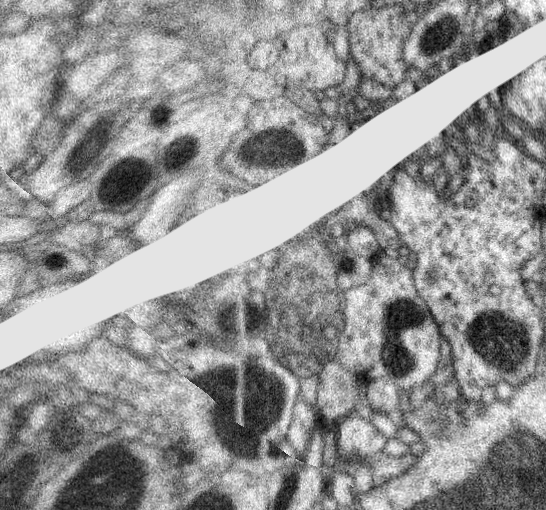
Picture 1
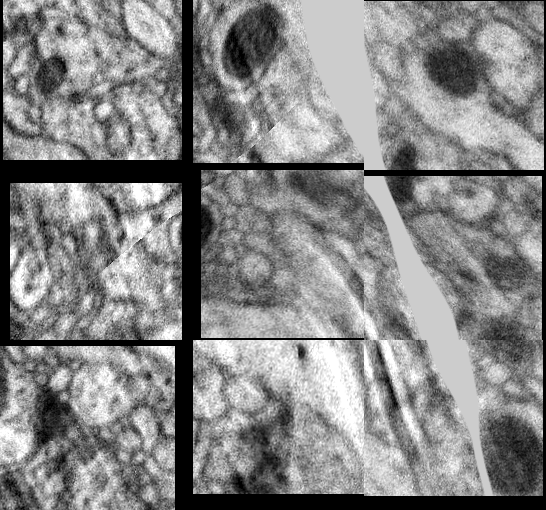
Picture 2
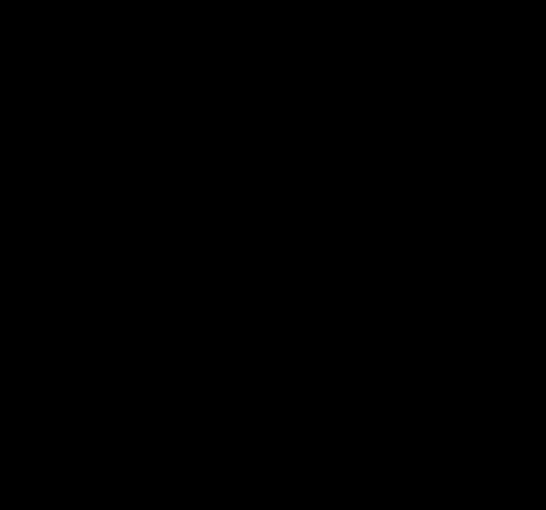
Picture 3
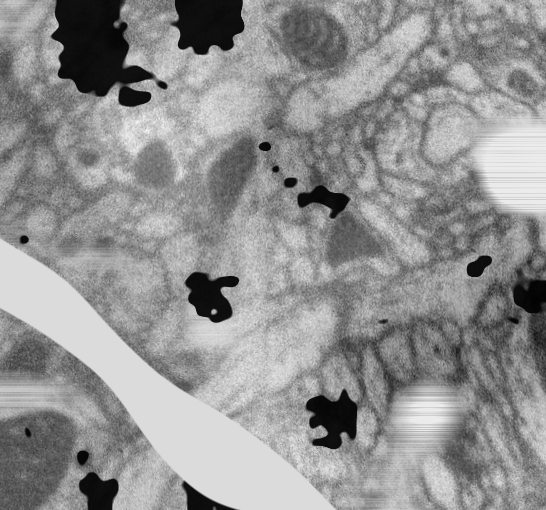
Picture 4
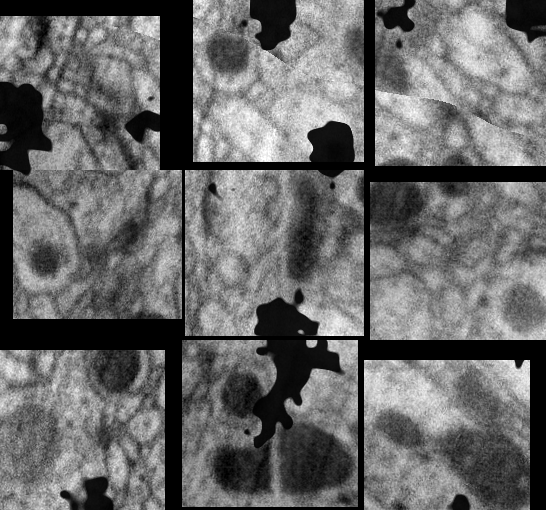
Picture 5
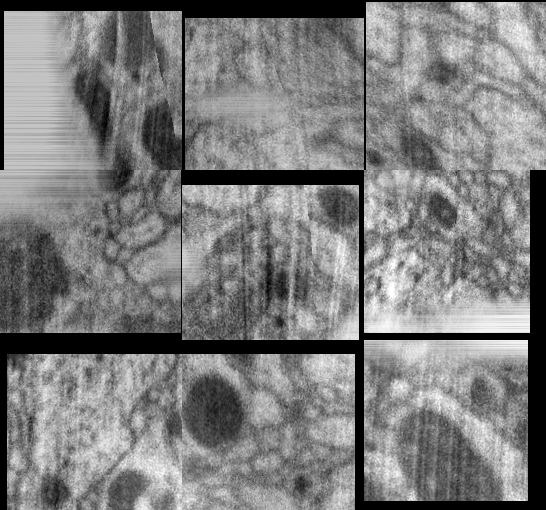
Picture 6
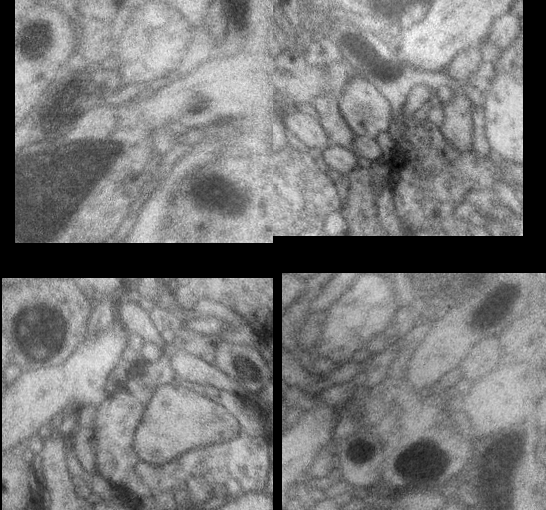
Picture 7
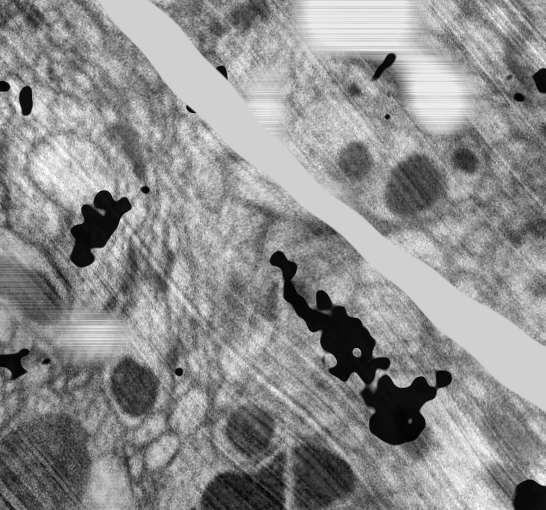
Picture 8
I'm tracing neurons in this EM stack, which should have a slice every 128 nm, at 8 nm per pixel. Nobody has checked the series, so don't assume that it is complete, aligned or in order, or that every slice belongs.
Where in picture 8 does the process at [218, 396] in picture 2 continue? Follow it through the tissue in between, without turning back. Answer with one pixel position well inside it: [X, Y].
[183, 416]

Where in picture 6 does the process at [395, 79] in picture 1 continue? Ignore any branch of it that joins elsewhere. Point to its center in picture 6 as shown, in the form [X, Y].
[484, 198]

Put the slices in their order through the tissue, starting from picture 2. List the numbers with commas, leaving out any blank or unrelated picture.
2, 4, 7, 5, 8, 6, 1

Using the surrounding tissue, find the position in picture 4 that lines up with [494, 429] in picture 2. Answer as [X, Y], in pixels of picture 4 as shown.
[28, 443]

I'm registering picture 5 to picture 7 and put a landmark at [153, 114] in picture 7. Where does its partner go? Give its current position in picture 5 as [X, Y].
[375, 394]

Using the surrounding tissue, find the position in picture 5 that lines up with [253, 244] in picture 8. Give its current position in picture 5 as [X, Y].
[259, 219]

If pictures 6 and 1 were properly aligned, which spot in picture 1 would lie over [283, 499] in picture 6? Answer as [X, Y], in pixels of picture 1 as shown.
[72, 275]

